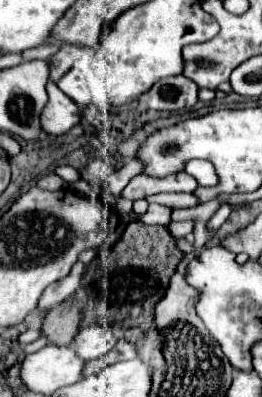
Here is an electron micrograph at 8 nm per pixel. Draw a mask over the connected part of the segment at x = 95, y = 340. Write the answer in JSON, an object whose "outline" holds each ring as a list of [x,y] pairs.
{"outline":[[[96,323],[96,325],[84,327],[74,341],[76,341],[78,355],[82,355],[82,359],[86,361],[92,361],[106,355],[118,343],[118,337],[114,335],[112,327],[102,327]]]}

